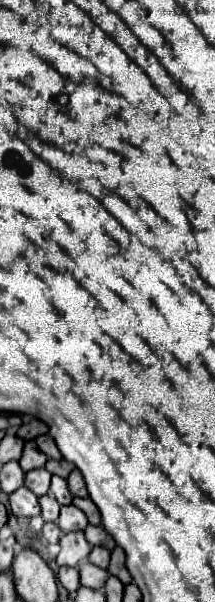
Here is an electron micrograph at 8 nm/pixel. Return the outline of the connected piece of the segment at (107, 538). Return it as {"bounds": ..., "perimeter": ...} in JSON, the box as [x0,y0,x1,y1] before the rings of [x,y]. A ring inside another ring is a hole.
{"bounds":[85,525,115,549],"perimeter":[[[87,525],[85,527],[85,537],[91,545],[101,545],[101,547],[107,547],[107,549],[113,549],[115,547],[115,541],[113,537],[103,529],[103,527],[95,527],[95,525]]]}

